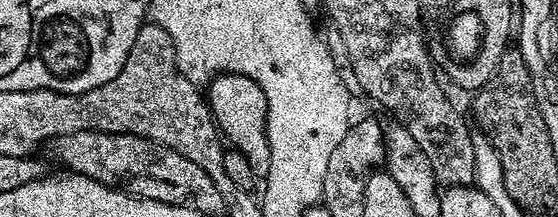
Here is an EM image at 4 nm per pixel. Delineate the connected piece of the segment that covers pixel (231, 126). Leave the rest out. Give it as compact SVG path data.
M224 73L211 80L205 98L211 108L211 116L215 119L215 126L225 136L226 142L247 158L256 176L266 177L271 168L271 154L267 136L267 98L261 85L257 85L257 81L247 75Z

